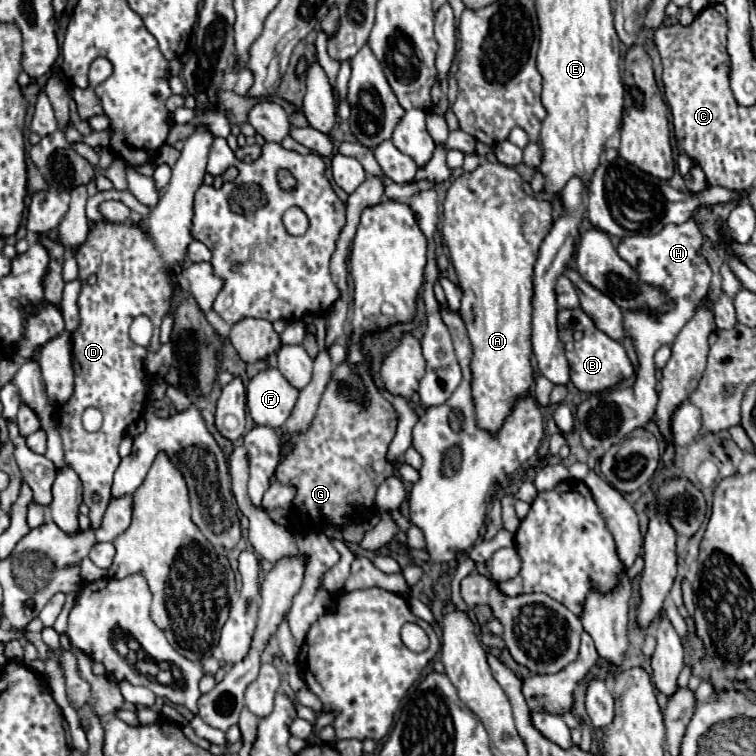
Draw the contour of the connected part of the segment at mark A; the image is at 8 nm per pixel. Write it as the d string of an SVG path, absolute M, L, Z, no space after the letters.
M483 161L475 171L463 173L447 191L443 203L443 239L449 247L453 267L463 289L461 317L473 343L473 399L479 427L495 433L511 413L517 397L525 395L533 383L531 357L531 299L533 299L533 265L539 245L553 223L553 205L537 201L523 191L521 175L503 163Z

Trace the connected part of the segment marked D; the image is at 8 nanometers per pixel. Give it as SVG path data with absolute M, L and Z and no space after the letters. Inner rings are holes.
M195 131L185 141L181 157L173 167L173 177L171 177L169 185L163 189L163 197L161 197L159 205L153 209L153 215L143 219L139 225L135 225L135 223L115 225L115 223L99 221L77 253L79 279L83 281L83 289L79 295L81 323L79 323L79 329L73 333L73 357L71 357L73 369L75 369L75 393L71 395L71 399L65 405L57 407L57 421L59 421L59 429L61 429L61 437L63 437L67 463L81 477L83 501L91 509L89 517L91 517L93 527L99 527L99 523L103 519L103 511L107 509L107 503L111 499L111 495L109 495L111 475L115 473L115 469L119 465L117 447L119 447L121 439L125 437L127 425L137 421L143 413L143 403L147 397L147 377L145 377L143 361L149 351L159 349L159 325L161 325L161 319L165 317L165 313L169 311L171 291L173 291L167 271L173 267L173 263L183 263L187 245L193 241L193 237L191 237L193 197L195 197L195 191L199 189L199 185L203 183L203 175L205 175L205 167L207 167L207 151L209 151L211 143L213 143L213 139L211 139L211 135L207 135L207 131ZM89 275L97 275L95 285L85 283L85 279ZM137 315L147 315L153 323L153 337L147 347L139 347L139 345L131 343L131 337L129 337L131 321ZM87 407L101 409L101 413L105 417L103 427L95 433L85 431L81 425L81 415ZM93 493L99 495L99 501L91 499Z

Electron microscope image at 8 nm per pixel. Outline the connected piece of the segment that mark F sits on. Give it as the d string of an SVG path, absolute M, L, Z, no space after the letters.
M275 367L259 371L247 383L249 415L255 423L267 423L275 429L285 425L297 397L299 391L295 391Z

